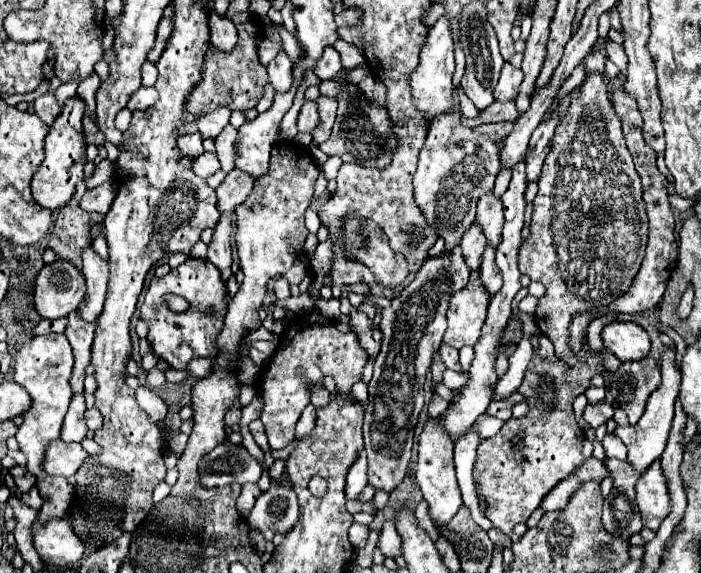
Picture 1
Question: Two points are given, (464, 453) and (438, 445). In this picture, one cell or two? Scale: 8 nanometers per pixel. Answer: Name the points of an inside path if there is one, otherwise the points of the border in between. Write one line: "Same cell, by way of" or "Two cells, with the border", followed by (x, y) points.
Two cells, with the border (453, 442), (456, 477), (457, 482), (459, 483), (463, 504)

